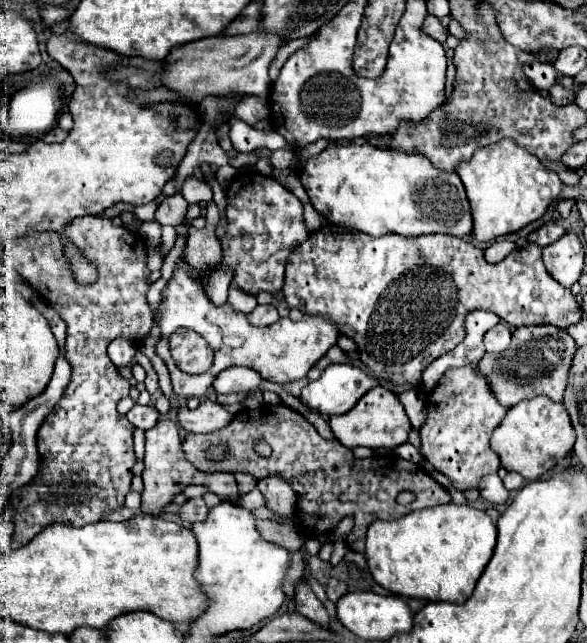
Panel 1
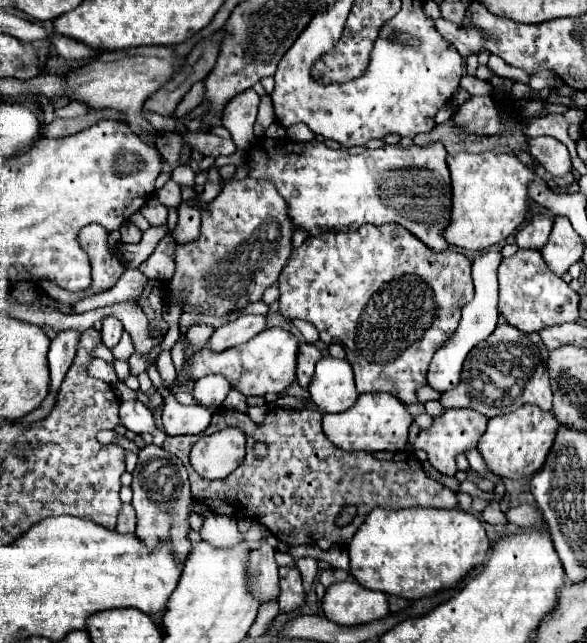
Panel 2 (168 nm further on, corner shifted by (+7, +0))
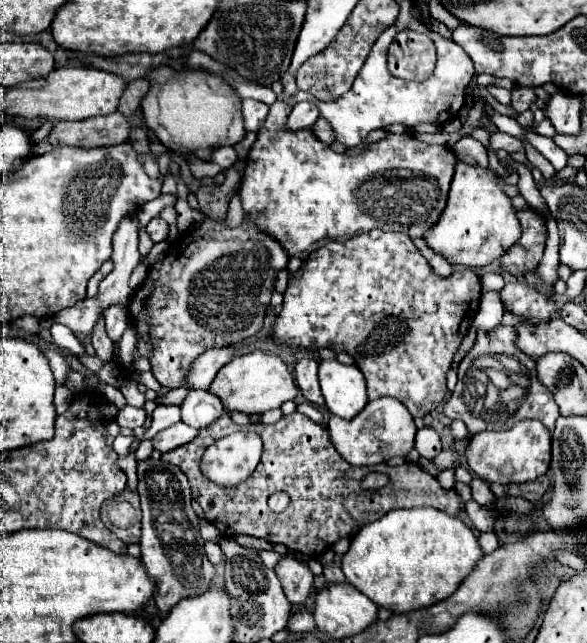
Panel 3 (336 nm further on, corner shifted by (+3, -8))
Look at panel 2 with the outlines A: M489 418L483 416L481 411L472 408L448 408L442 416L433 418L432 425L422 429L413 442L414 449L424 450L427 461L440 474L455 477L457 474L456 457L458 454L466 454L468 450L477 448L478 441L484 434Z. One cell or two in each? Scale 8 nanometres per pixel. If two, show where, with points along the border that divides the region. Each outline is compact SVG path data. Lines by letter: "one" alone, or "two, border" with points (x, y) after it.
A: one

